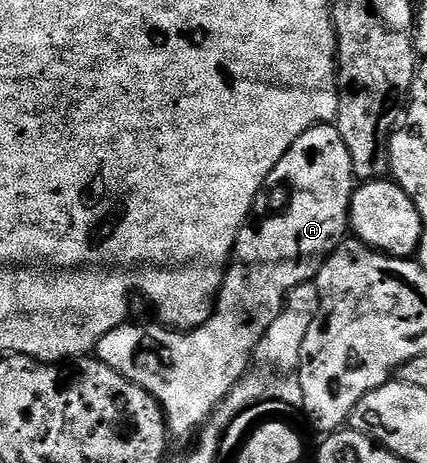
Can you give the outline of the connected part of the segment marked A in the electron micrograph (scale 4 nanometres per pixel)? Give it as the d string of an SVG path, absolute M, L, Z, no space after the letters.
M336 125L316 126L303 132L303 136L291 144L283 160L275 164L253 201L252 215L235 240L233 256L225 271L225 281L215 295L215 305L209 319L188 332L160 324L122 324L99 340L95 357L122 374L128 382L143 388L161 405L165 411L165 424L174 439L189 438L193 433L194 437L213 417L221 401L246 377L245 369L249 361L254 361L257 345L264 340L267 328L275 324L289 293L305 282L313 282L326 258L346 241L350 233L349 205L354 189L351 152L347 152L347 144L343 144L343 136L337 131Z

